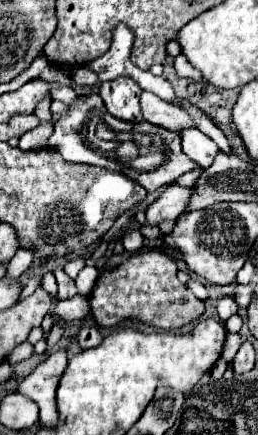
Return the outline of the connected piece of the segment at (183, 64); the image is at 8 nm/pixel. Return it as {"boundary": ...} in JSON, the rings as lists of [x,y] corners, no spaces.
{"boundary":[[[178,55],[178,57],[174,59],[174,67],[176,67],[176,73],[182,75],[182,77],[192,77],[192,79],[196,79],[196,81],[202,81],[202,73],[200,73],[198,69],[194,69],[192,63],[190,63],[184,55]]]}

